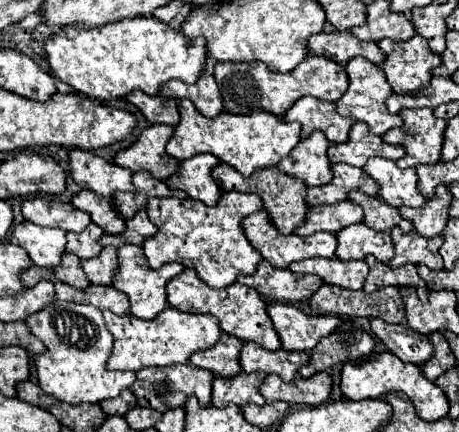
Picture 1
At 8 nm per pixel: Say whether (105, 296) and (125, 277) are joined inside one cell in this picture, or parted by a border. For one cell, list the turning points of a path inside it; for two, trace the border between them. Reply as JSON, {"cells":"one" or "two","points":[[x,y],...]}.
{"cells":"two","points":[[112,286],[115,287],[115,289],[118,289],[120,292],[125,293],[125,295],[128,297],[128,300],[131,304],[130,314]]}

